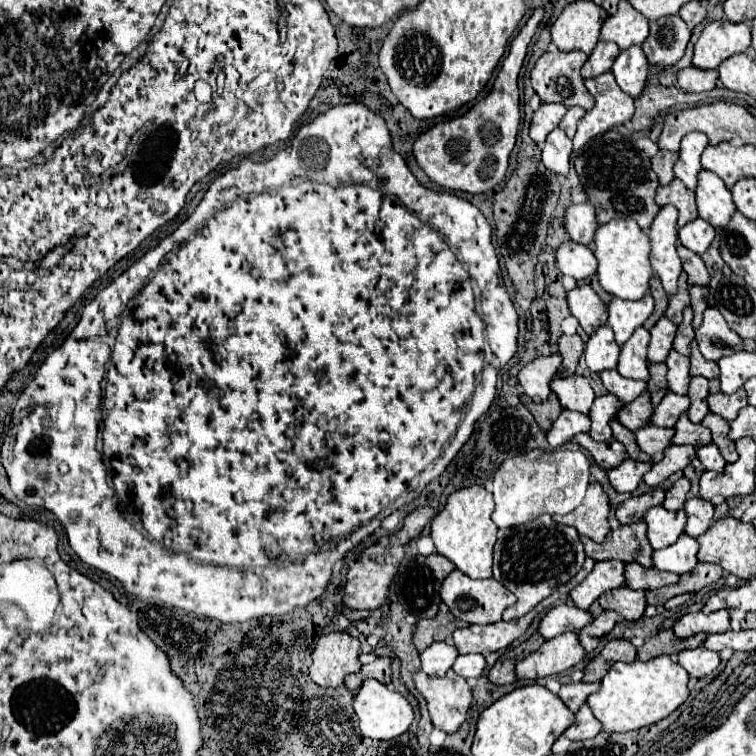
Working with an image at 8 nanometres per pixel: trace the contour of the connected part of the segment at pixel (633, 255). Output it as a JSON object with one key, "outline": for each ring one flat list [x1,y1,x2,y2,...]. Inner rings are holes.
{"outline":[[613,219,605,225,599,225,595,235,595,257,599,261,597,277,601,287,613,297,637,301,649,293,649,281,653,277,651,271,651,243,641,227,633,219]]}

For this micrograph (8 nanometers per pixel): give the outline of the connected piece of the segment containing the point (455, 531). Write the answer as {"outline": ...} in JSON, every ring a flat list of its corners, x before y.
{"outline":[[479,485,459,489,449,495,445,509,431,523,431,539,437,553,455,563,459,571,471,579,489,579,493,565,493,545,497,539,497,527,491,519,493,515,493,495]]}

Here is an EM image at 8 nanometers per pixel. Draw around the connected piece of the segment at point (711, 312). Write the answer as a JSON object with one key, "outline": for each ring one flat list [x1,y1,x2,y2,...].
{"outline":[[715,307,705,311,701,327,695,329,695,339,703,357,711,361,743,351,743,339,739,339,739,335,727,327,727,321,723,321,723,315]]}

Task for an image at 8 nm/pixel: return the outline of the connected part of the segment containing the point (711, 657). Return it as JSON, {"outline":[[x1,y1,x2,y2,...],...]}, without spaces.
{"outline":[[697,647,691,651,681,651,679,653,679,663,687,669,687,673,695,679,711,675,719,667,719,653,709,651,705,647]]}

